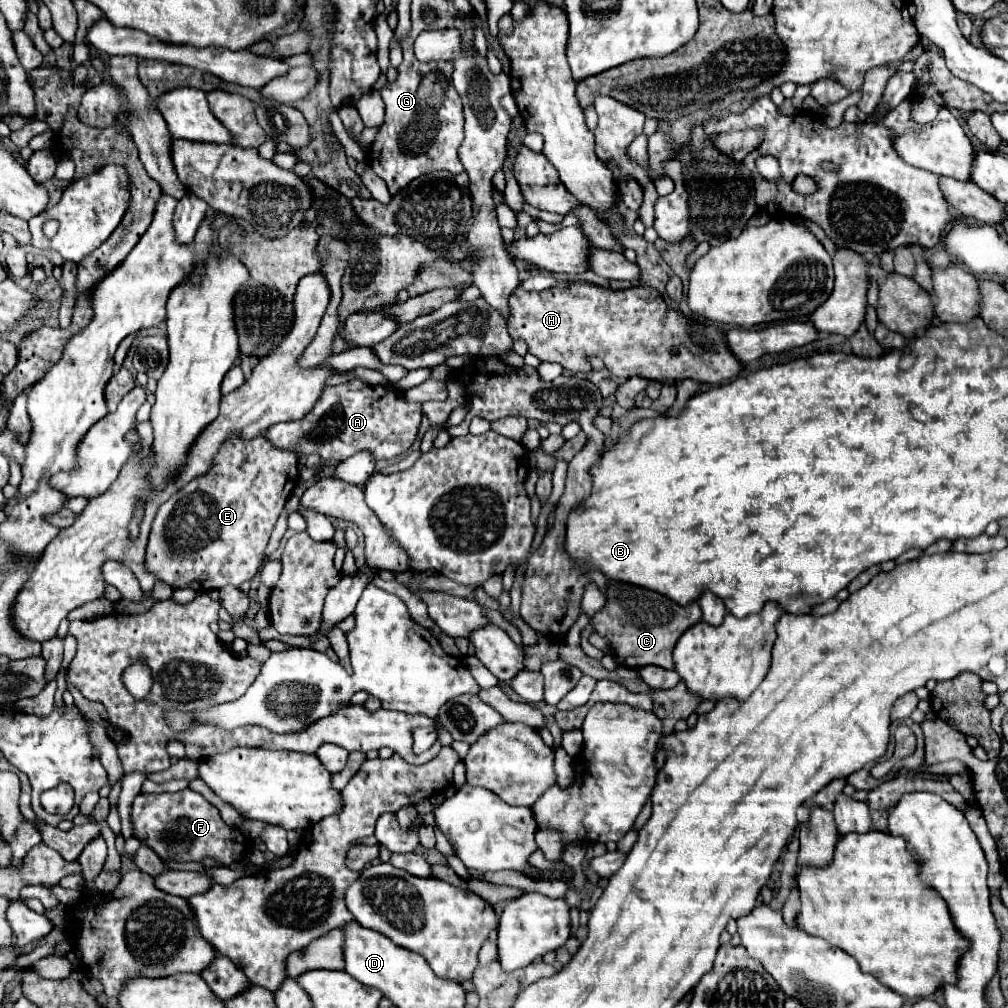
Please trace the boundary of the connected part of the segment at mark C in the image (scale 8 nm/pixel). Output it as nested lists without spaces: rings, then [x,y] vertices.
[[[609,580],[605,590],[605,606],[597,614],[593,614],[591,624],[595,632],[611,644],[611,652],[617,658],[619,666],[643,668],[655,664],[665,670],[673,670],[673,646],[677,644],[679,636],[699,620],[701,608],[697,600],[689,602],[687,606],[681,606],[671,598],[657,594],[655,590],[645,590],[629,582]]]

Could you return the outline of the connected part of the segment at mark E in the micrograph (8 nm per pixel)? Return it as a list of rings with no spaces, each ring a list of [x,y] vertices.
[[[263,434],[249,442],[229,438],[221,446],[219,462],[213,464],[209,474],[195,478],[159,506],[149,534],[145,570],[171,588],[193,588],[199,594],[227,584],[241,586],[245,580],[251,580],[265,560],[271,530],[283,512],[295,482],[299,480],[297,464],[299,460],[291,452],[273,448]]]

